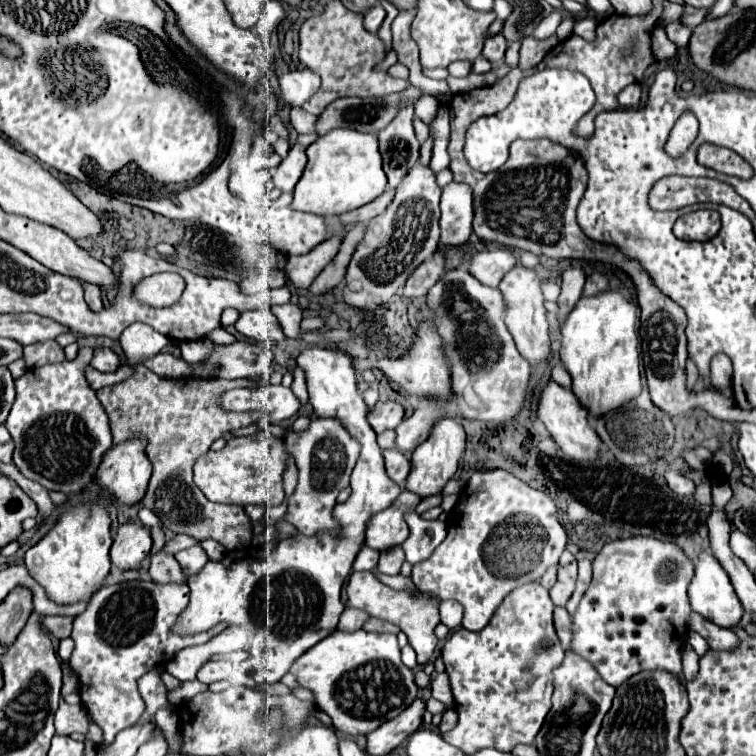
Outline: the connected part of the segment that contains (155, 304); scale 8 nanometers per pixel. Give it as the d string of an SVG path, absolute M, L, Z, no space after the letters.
M154 274L134 284L132 294L138 302L152 308L168 308L180 300L184 280L178 274Z

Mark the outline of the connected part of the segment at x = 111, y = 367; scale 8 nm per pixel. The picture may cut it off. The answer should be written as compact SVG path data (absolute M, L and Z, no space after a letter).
M94 348L94 356L90 362L92 368L100 372L114 372L120 366L120 358L110 348Z

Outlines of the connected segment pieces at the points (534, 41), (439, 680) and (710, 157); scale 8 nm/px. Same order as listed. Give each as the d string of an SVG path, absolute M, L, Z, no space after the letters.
M552 34L550 38L546 40L538 40L538 38L532 38L528 36L526 40L522 40L522 48L520 48L520 68L522 70L528 70L528 68L534 68L556 44L560 42L560 38L556 34Z
M446 672L439 673L431 683L432 697L441 701L447 708L454 707L454 699L451 692L450 682Z
M702 144L698 148L698 162L702 166L708 166L722 174L730 174L730 176L738 176L738 178L752 176L752 168L744 158L740 158L736 152L716 146L716 144Z

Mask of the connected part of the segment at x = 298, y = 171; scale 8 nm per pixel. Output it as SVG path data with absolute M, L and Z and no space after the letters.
M294 144L288 152L288 156L280 162L278 168L272 170L272 180L274 180L274 186L280 188L282 192L292 192L296 182L300 180L302 176L302 170L306 166L306 154L304 154L304 148L300 148L298 144Z

